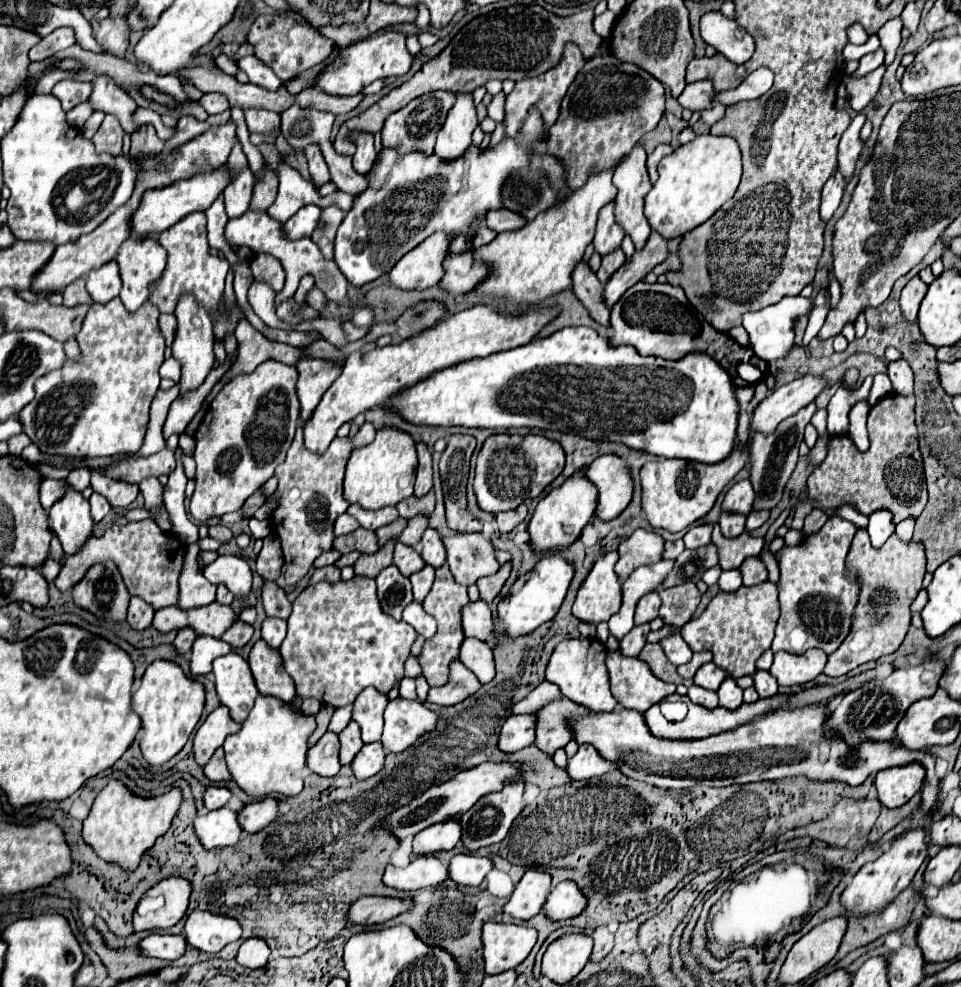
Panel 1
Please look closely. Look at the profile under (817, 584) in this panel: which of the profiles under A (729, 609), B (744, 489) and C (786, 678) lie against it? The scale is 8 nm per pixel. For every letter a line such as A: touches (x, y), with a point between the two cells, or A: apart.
A: touches (779, 615)
B: apart
C: touches (803, 652)

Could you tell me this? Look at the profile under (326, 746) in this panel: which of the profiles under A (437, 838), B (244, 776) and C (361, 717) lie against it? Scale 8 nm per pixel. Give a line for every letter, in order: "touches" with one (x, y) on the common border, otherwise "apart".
A: apart
B: touches (306, 758)
C: apart

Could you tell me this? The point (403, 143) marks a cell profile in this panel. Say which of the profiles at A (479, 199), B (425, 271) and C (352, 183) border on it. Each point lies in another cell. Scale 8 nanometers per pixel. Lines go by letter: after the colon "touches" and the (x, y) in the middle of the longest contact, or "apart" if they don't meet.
A: touches (408, 152)
B: apart
C: apart

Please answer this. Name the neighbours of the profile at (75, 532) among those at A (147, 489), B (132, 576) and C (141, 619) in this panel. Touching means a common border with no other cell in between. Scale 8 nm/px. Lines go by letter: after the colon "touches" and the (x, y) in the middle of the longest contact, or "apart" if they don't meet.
A: apart
B: touches (80, 547)
C: apart

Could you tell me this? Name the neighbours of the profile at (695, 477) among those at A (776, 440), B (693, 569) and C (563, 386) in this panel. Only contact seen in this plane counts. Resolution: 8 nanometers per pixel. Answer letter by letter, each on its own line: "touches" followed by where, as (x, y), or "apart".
A: touches (749, 453)
B: apart
C: touches (697, 460)

